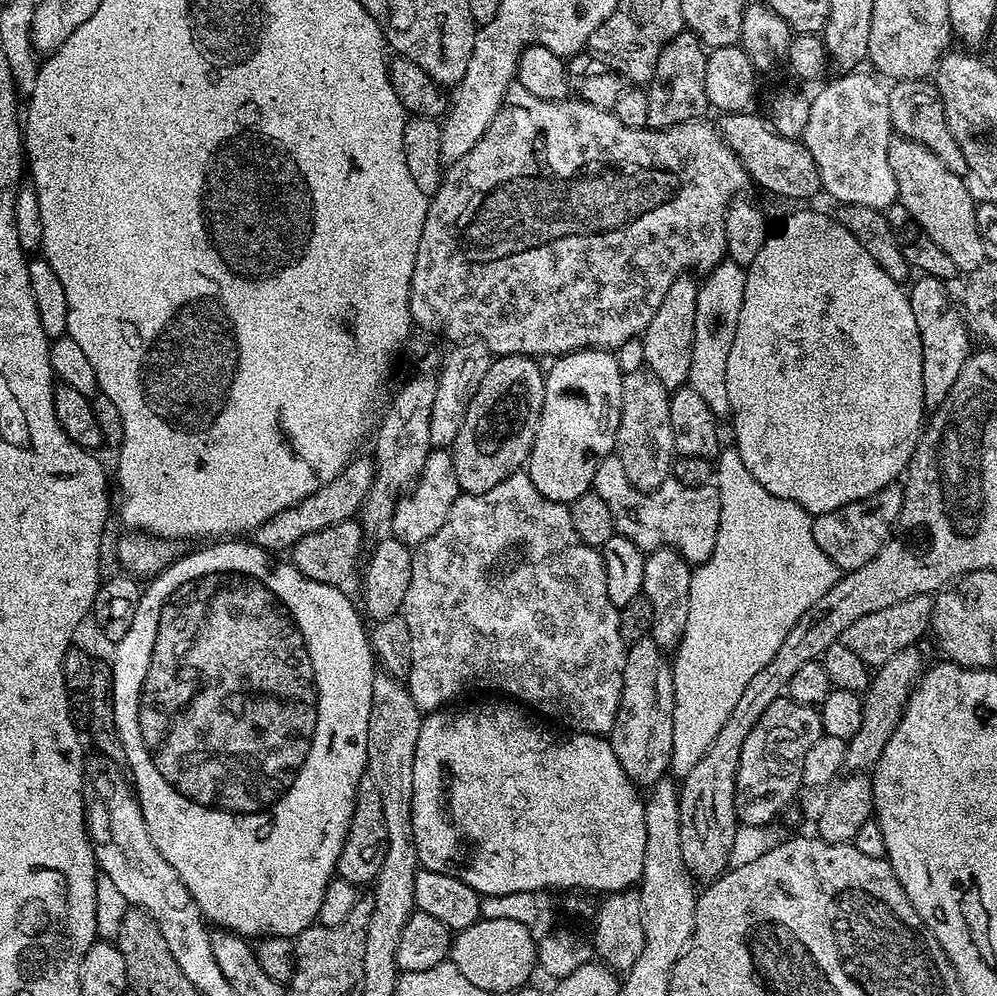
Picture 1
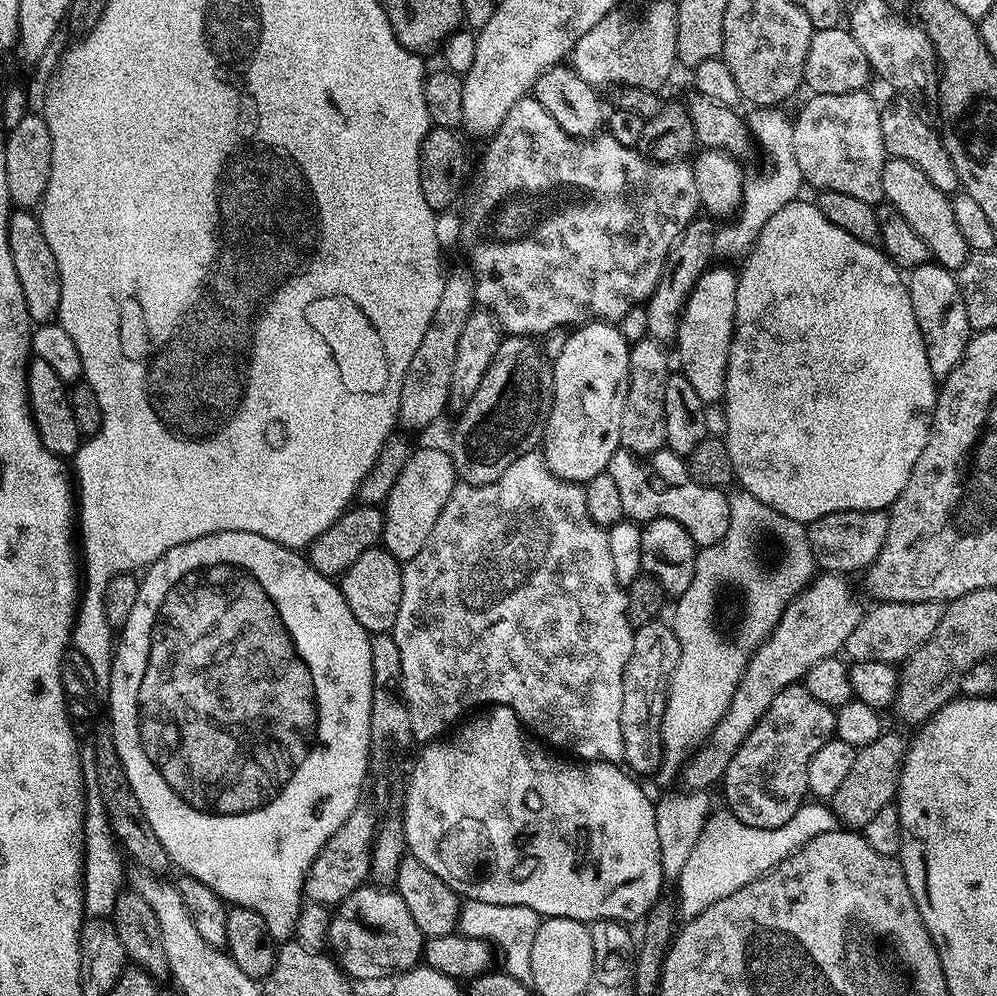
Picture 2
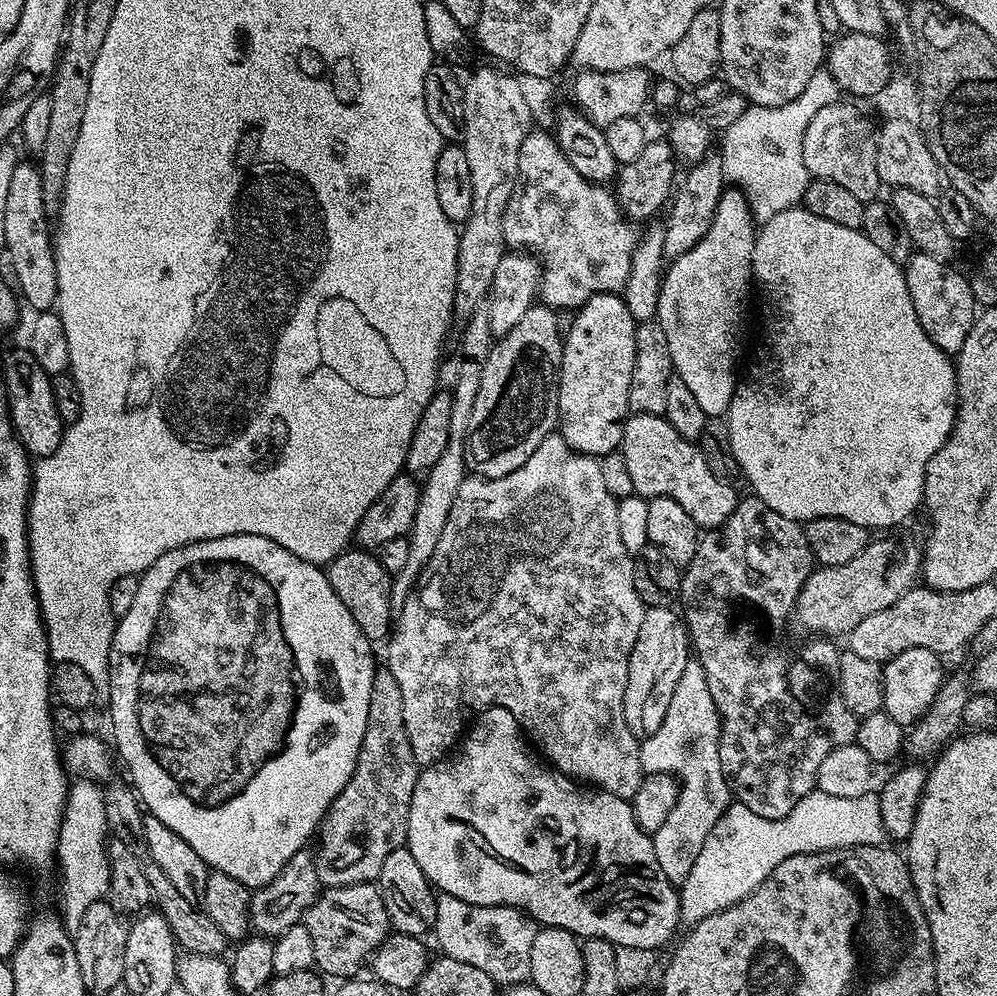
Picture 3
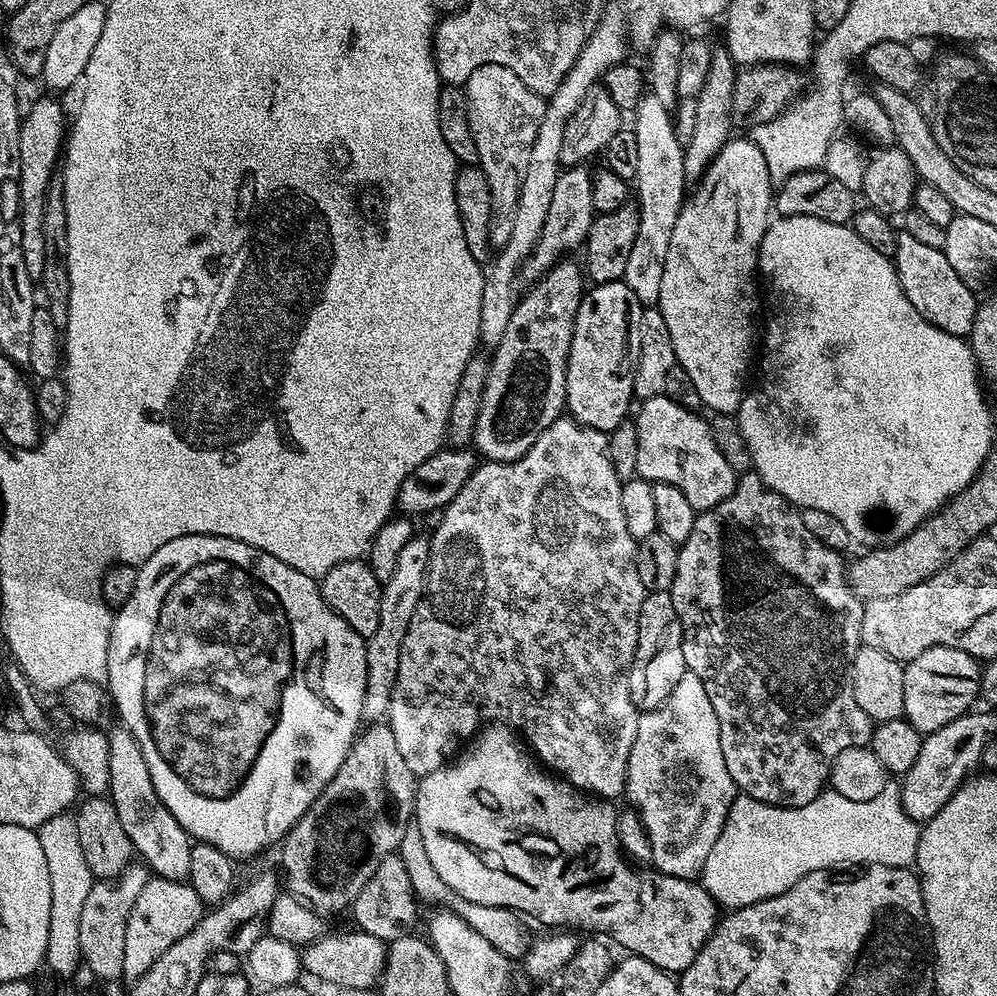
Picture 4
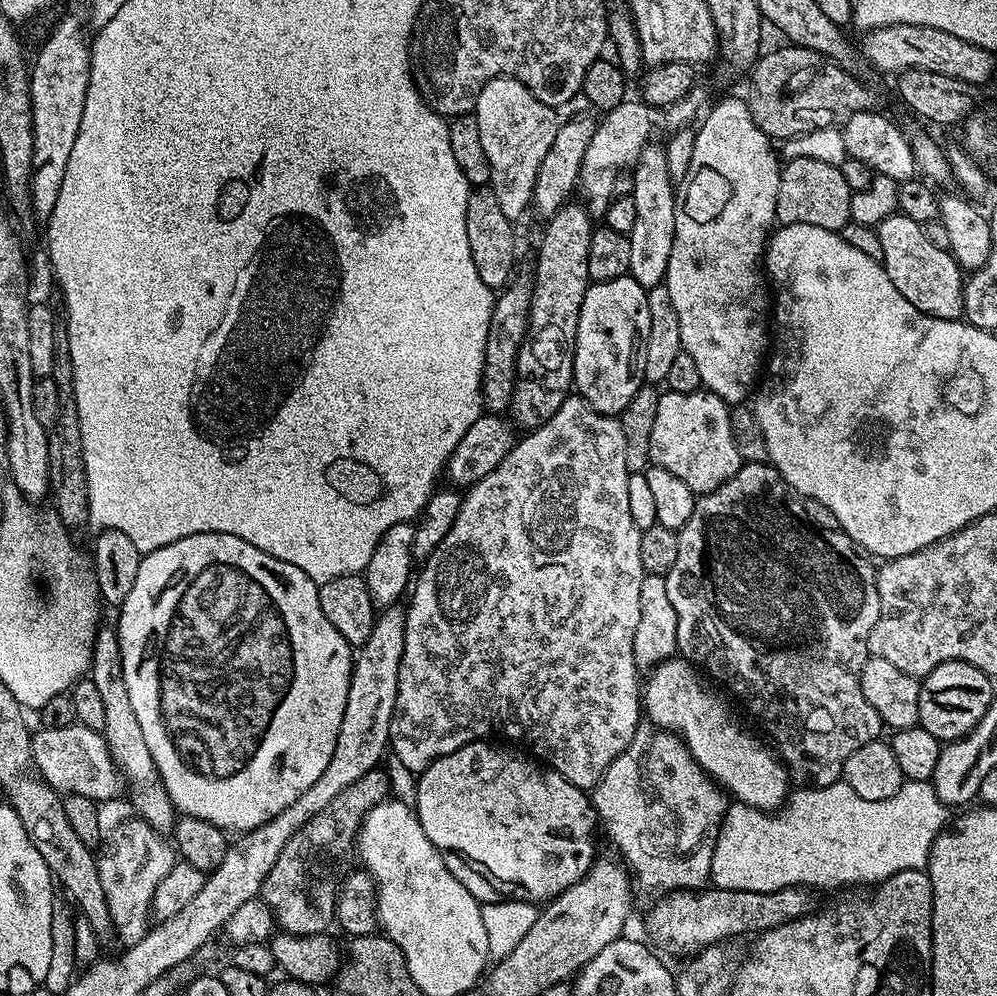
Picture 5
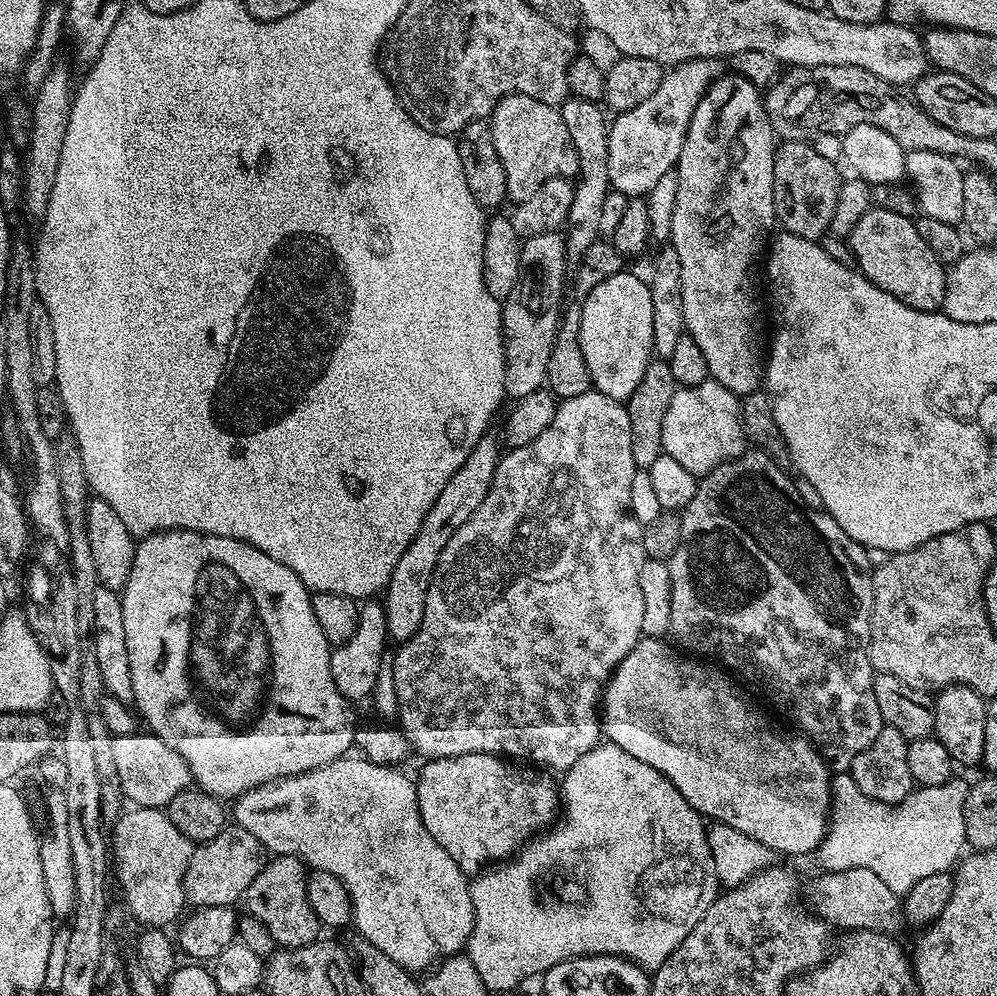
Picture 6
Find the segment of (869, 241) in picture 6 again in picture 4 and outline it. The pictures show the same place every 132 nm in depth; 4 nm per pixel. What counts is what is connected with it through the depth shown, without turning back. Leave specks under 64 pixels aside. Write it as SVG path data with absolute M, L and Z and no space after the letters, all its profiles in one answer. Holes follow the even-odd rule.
M901 231L896 238L894 263L904 296L910 298L910 306L914 306L914 310L918 310L926 322L938 326L938 330L946 330L946 334L971 337L978 307L977 293L950 266L943 250L925 246L918 242L918 238Z

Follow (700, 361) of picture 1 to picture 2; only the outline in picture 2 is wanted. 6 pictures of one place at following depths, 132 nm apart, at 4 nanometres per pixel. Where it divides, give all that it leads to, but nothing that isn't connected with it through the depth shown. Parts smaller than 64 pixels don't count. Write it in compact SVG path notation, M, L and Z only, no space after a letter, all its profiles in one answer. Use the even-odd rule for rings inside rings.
M760 106L752 113L746 116L748 130L754 137L755 143L760 143L760 148L764 151L764 156L768 159L769 168L765 172L756 172L747 177L744 181L744 197L740 203L740 210L736 213L734 219L723 228L717 227L716 237L714 238L714 257L724 259L721 261L732 262L728 260L739 261L752 251L752 247L756 245L758 234L762 234L762 226L766 226L766 222L774 214L778 214L778 210L782 210L782 206L786 206L791 200L797 199L801 195L800 184L802 185L802 177L800 175L800 167L794 158L794 130L792 129L794 120L791 115L780 112L776 106Z

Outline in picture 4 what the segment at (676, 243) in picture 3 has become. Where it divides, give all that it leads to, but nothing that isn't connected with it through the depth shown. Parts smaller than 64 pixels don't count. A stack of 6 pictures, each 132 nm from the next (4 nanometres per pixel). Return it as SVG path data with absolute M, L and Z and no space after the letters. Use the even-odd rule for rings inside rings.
M723 46L713 47L710 58L710 71L706 74L706 86L696 95L698 110L694 113L694 134L684 144L684 178L688 182L698 182L704 172L714 162L718 150L733 139L734 123L732 103L734 102L734 86L738 66L730 58L728 49Z

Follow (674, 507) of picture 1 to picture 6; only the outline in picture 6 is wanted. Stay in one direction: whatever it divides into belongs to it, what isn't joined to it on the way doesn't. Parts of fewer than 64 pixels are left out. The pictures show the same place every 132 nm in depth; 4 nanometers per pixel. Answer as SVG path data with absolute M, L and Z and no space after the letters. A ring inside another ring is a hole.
M711 378L698 386L677 387L662 422L663 455L675 458L698 478L713 472L728 460L737 460L746 450L744 427L740 421L740 401L741 397Z

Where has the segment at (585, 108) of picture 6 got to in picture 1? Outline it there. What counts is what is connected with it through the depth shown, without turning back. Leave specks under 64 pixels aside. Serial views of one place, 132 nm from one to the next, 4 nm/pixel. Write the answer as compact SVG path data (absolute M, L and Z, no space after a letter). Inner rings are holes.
M496 356L490 370L486 370L486 378L482 378L482 386L478 386L478 394L474 394L462 430L458 430L458 438L454 438L450 449L461 493L482 494L527 465L542 410L546 375L545 369L536 364L539 363L531 356Z

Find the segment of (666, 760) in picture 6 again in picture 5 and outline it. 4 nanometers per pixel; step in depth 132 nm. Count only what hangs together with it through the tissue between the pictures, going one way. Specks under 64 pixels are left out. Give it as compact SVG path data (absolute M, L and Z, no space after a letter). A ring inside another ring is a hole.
M683 658L662 660L655 665L652 674L653 676L646 680L642 688L643 715L647 719L649 716L652 719L649 721L655 727L663 728L665 732L676 733L684 741L684 745L690 750L693 758L696 759L696 767L704 771L705 777L713 776L716 779L713 781L723 788L733 801L761 808L764 812L779 809L790 795L790 787L788 788L790 777L783 760L777 757L775 751L763 739L760 741L758 737L751 736L736 721L731 706L714 689L704 685L705 677L698 671L697 665L693 661Z

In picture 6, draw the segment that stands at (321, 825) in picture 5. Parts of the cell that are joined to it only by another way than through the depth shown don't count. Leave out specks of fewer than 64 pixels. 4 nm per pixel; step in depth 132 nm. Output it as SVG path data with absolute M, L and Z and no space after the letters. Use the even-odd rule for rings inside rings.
M273 855L265 863L264 869L250 882L246 893L248 900L247 915L254 917L274 938L277 946L284 950L301 948L321 939L322 925L320 919L308 901L306 886L308 885L309 869L299 856Z

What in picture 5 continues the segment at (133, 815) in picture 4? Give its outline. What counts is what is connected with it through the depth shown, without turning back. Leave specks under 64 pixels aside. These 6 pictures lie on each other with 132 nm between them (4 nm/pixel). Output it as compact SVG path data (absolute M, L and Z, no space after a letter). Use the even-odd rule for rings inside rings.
M97 627L94 646L92 647L92 666L90 679L94 687L100 691L106 726L104 727L104 741L120 770L123 783L126 785L126 796L132 803L137 817L150 825L158 833L168 834L176 827L178 813L172 805L170 794L162 782L156 769L154 758L150 754L150 746L146 746L146 737L142 735L142 726L138 717L134 715L134 706L130 703L130 694L126 691L126 674L122 674L122 646L118 642L115 627Z

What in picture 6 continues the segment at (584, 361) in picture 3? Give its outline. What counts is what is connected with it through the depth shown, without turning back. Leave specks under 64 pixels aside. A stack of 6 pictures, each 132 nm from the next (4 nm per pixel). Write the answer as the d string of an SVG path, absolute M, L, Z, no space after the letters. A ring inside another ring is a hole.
M625 270L598 282L594 290L580 304L580 345L586 357L586 370L597 392L627 402L630 394L638 390L642 374L653 359L654 305L650 302L648 280Z

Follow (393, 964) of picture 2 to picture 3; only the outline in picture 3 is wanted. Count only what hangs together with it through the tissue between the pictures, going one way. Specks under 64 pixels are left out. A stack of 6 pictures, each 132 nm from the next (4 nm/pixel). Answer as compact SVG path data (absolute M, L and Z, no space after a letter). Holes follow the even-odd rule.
M375 883L324 888L316 897L316 901L304 911L302 922L306 930L310 930L310 942L314 946L316 959L315 967L325 977L355 977L359 973L356 971L371 961L372 953L390 935L386 906Z

